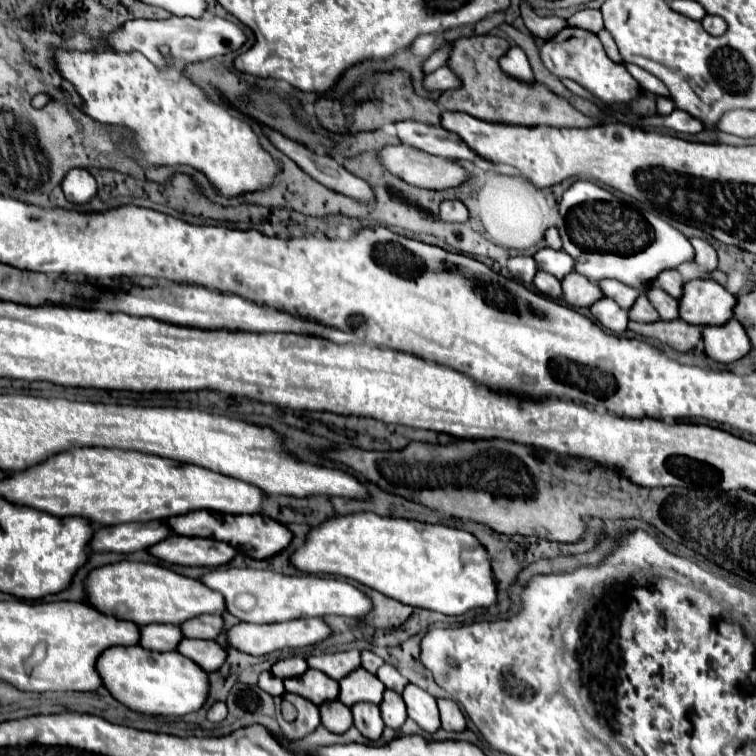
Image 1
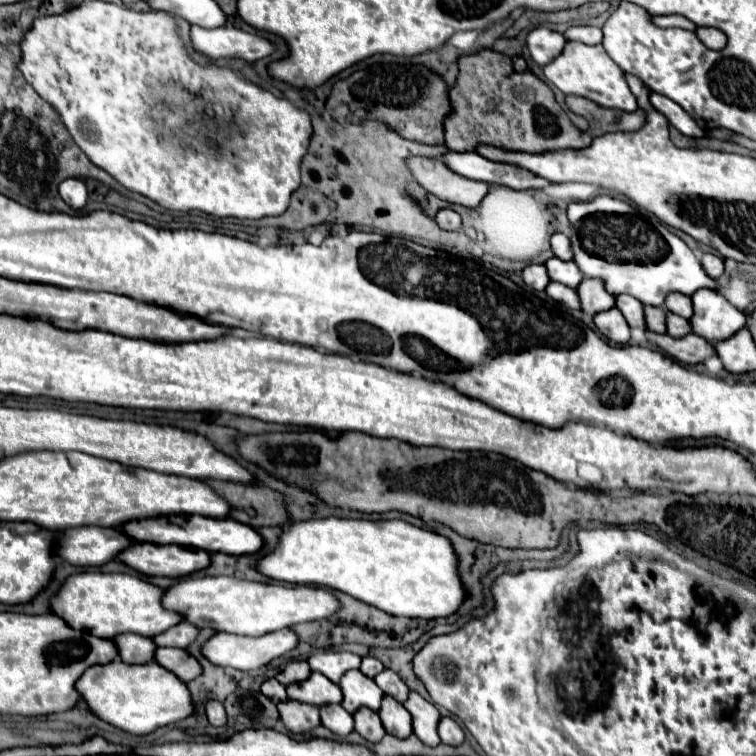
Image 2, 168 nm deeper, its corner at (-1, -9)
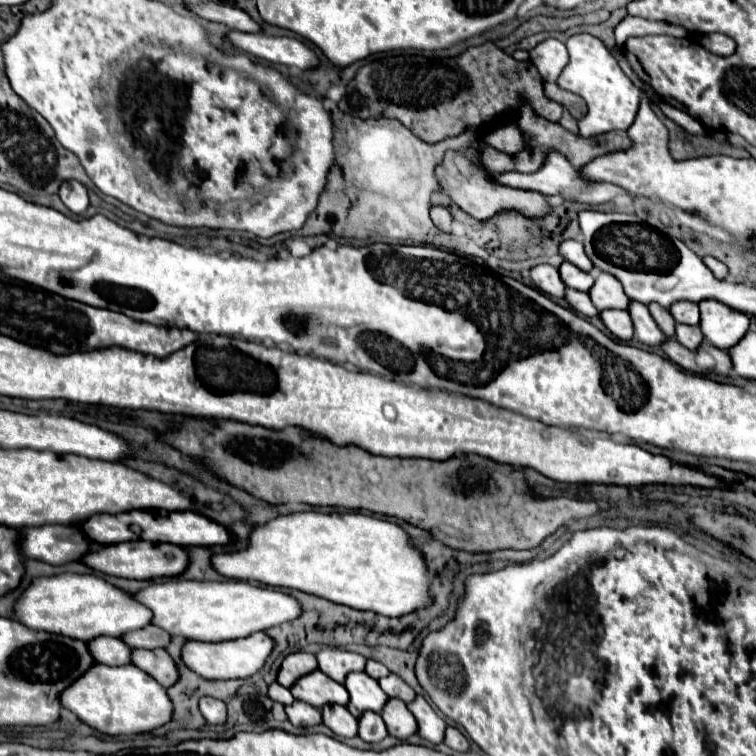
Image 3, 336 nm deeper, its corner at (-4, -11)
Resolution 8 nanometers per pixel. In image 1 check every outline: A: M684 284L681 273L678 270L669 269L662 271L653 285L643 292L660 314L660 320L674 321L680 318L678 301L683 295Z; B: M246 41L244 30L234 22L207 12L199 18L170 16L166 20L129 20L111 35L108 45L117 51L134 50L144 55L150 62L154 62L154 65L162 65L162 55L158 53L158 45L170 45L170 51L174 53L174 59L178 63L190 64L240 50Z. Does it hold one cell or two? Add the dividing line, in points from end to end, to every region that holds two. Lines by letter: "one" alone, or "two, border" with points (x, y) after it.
A: two, border (653, 285), (665, 290), (677, 301)
B: one

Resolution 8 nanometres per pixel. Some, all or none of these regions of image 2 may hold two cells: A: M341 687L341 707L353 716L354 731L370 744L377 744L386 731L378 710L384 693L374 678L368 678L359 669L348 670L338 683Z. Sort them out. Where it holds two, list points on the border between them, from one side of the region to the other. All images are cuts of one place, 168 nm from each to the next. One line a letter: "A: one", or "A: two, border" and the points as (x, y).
A: two, border (377, 712), (363, 706), (351, 714)

